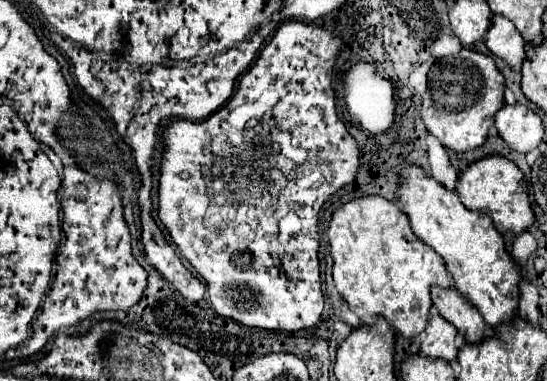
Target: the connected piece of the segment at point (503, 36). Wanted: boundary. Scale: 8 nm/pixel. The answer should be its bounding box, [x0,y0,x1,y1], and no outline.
[485,16,525,70]

